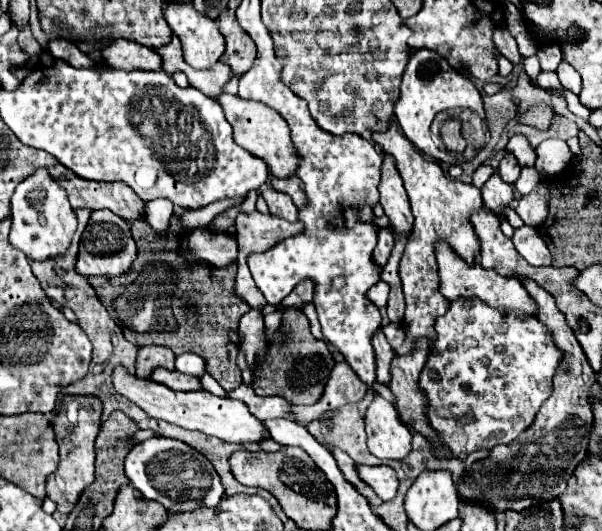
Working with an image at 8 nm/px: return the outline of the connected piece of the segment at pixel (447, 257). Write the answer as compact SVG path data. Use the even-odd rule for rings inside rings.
M442 243L436 249L436 259L438 259L438 275L440 275L440 293L448 301L456 301L460 297L464 297L464 299L480 297L484 303L488 303L490 307L494 307L502 313L512 309L512 311L522 311L528 315L538 315L538 303L528 295L528 291L524 289L520 279L502 277L496 271L484 271L478 263L468 265L460 257L456 257L456 253L446 243Z

